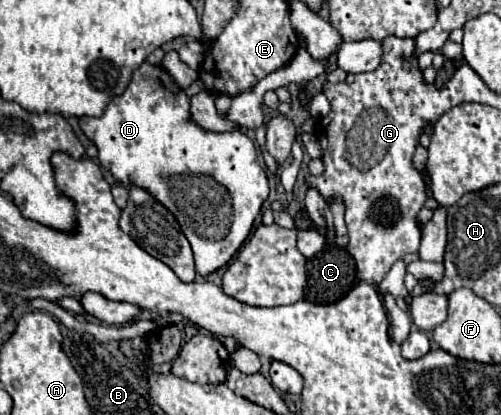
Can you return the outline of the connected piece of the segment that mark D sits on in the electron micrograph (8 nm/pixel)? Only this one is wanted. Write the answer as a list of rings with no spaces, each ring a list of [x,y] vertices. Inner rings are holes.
[[[144,62],[134,72],[124,94],[112,98],[102,116],[80,118],[80,128],[96,144],[100,166],[108,168],[116,182],[144,188],[156,202],[166,206],[176,216],[184,236],[192,246],[196,272],[200,276],[208,276],[222,268],[244,244],[252,230],[254,218],[260,214],[262,202],[270,192],[268,176],[258,162],[254,142],[242,130],[202,130],[190,114],[190,96],[186,96],[166,68]]]

